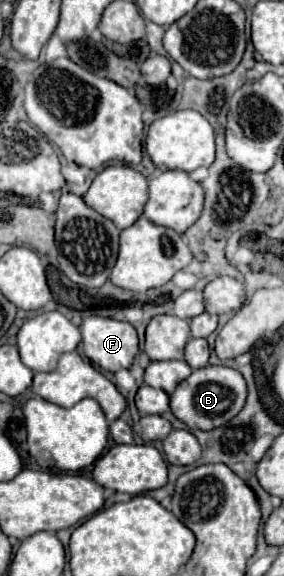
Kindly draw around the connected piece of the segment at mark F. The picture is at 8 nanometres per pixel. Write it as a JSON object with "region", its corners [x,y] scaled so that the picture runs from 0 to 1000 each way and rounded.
{"region":[[[310,550],[282,564],[296,616],[366,644],[451,641],[486,616],[479,571],[458,561],[373,550]]]}

